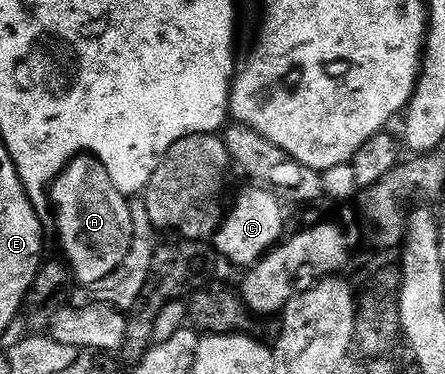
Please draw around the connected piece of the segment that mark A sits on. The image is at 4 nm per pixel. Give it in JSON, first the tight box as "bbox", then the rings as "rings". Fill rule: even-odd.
{"bbox":[49,155,133,286],"rings":[[[90,155],[75,157],[59,172],[59,177],[49,190],[49,201],[55,205],[55,225],[59,228],[59,241],[63,244],[62,256],[69,266],[74,280],[83,285],[98,286],[125,259],[133,239],[133,219],[131,218],[131,201],[113,187],[109,175],[98,159]]]}

